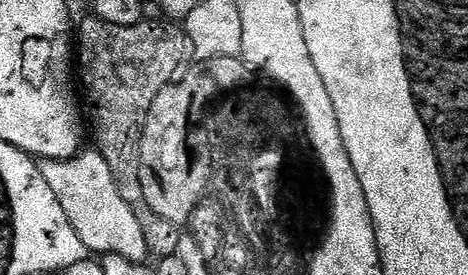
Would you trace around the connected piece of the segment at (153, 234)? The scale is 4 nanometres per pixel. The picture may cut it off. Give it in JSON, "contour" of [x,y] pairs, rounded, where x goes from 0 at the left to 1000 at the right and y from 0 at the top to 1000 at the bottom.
{"contour":[[[186,65],[167,84],[167,302],[184,378],[184,447],[197,458],[203,545],[214,553],[226,600],[235,600],[261,731],[286,760],[286,789],[295,789],[295,818],[303,818],[312,862],[318,931],[374,927],[389,880],[387,829],[338,789],[338,775],[312,745],[312,702],[303,702],[299,655],[299,516],[329,353],[387,269],[385,225],[406,185],[400,124],[391,95],[368,76],[235,91],[235,76]]]}

